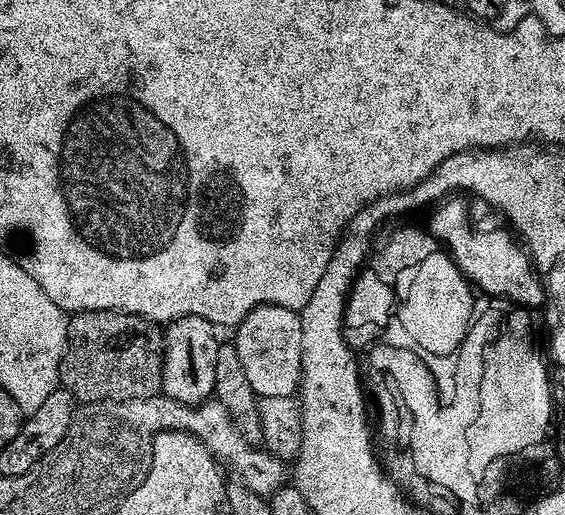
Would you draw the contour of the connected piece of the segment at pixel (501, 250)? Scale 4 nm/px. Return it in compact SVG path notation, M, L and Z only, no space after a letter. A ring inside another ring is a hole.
M454 196L451 200L444 201L431 214L428 231L449 252L454 265L479 293L487 292L490 298L511 300L514 304L521 304L526 310L538 310L545 305L547 289L528 255L534 244L526 249L509 231L506 233L502 228L495 232L477 232L470 221L470 212L460 197Z

